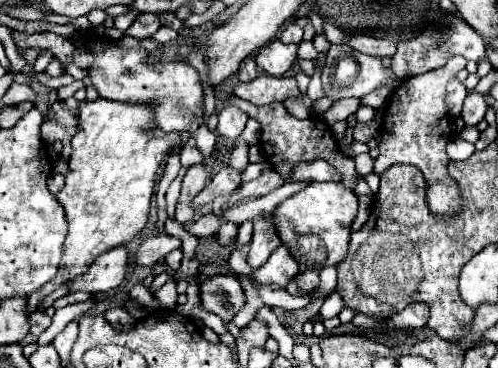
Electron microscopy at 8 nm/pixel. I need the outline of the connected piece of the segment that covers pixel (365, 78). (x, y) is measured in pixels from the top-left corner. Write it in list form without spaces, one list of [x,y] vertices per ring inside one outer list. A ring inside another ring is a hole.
[[[332,44],[328,50],[326,66],[322,70],[322,86],[326,96],[332,100],[342,100],[350,96],[362,98],[372,90],[376,90],[378,86],[382,86],[392,76],[394,76],[392,70],[386,68],[380,58],[360,54],[358,50],[352,50],[352,48],[346,48],[344,52],[340,50],[340,44]],[[348,58],[356,62],[354,74],[348,78],[340,74],[340,80],[338,80],[338,70],[342,66],[342,60],[348,60]]]

